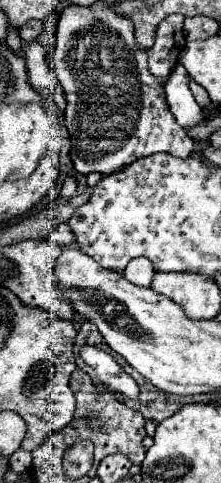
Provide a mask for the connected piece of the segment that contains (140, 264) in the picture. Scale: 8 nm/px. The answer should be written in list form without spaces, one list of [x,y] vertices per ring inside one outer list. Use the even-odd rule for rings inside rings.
[[[135,258],[127,264],[127,268],[123,270],[123,276],[137,286],[149,288],[151,280],[155,276],[155,270],[153,270],[153,264],[147,258]]]

